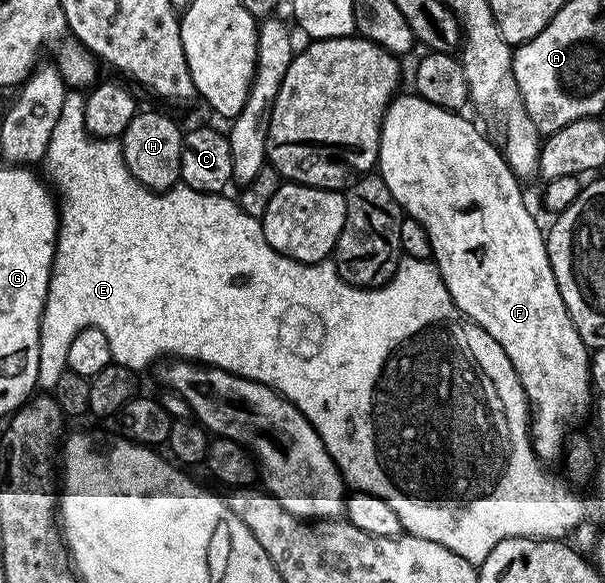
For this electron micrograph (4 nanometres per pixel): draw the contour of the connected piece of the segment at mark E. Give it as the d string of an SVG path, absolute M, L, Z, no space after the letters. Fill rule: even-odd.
M68 92L65 103L61 103L61 115L57 119L57 127L53 127L45 158L46 176L53 185L55 180L54 188L59 200L59 234L55 236L55 258L51 264L51 278L47 298L43 303L43 313L39 317L40 390L54 390L55 376L65 368L65 355L69 351L69 343L73 343L73 335L92 325L97 327L97 331L105 331L105 339L109 339L111 348L111 359L116 365L142 371L150 361L158 362L170 355L175 359L197 361L200 365L216 365L218 369L236 373L238 377L268 385L284 401L295 405L301 415L305 415L305 419L317 431L321 443L325 443L344 482L352 490L385 499L385 503L389 503L389 507L397 511L397 519L401 519L404 530L410 536L441 543L441 547L449 547L449 551L461 555L461 559L465 559L470 565L479 566L485 555L489 555L489 551L493 551L493 547L497 547L497 543L505 539L563 539L568 536L566 533L573 532L586 519L586 499L579 493L575 494L570 489L572 486L562 476L554 477L547 470L550 468L545 467L544 462L535 456L535 449L531 446L529 402L521 387L521 379L517 379L517 371L513 371L513 363L509 363L509 355L505 355L501 343L497 343L497 339L493 339L489 331L477 327L477 323L464 317L452 303L434 260L404 256L395 268L395 274L384 285L360 287L350 285L345 278L339 276L330 260L306 265L303 261L281 255L265 239L262 220L250 217L238 200L231 198L230 201L227 195L193 191L182 183L173 189L162 191L146 189L129 171L123 158L122 144L106 137L94 138L83 126L84 100L82 92Z

